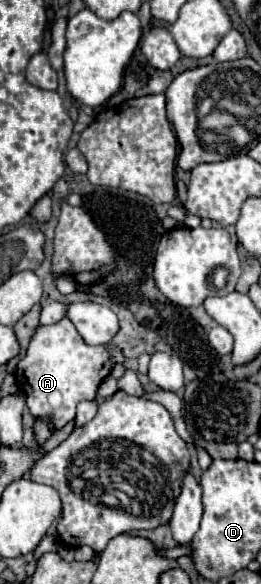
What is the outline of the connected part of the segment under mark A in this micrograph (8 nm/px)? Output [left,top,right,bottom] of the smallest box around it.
[16,318,110,428]

